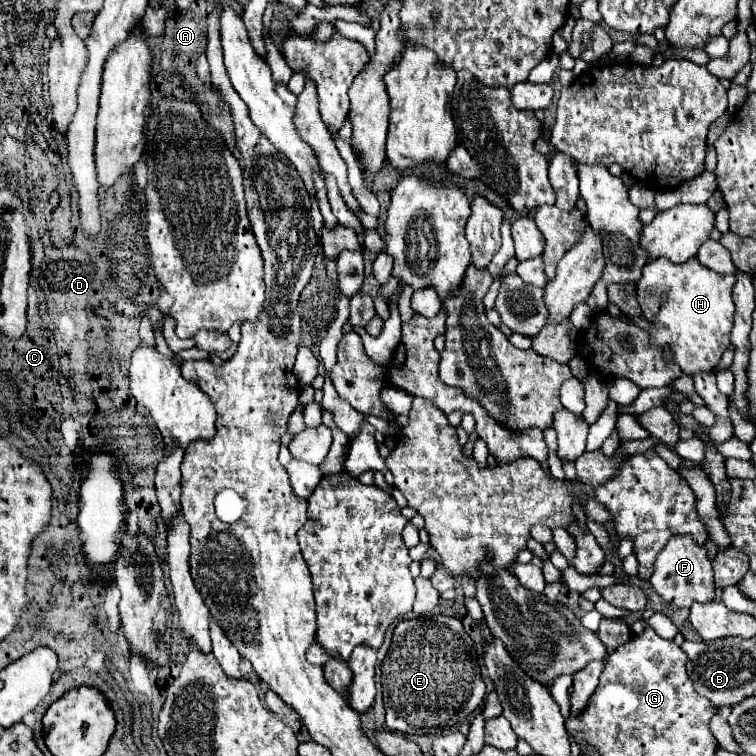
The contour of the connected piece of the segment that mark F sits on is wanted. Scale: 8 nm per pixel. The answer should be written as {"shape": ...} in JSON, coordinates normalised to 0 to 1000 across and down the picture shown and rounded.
{"shape":[[[897,706],[884,714],[878,728],[868,735],[865,759],[860,765],[865,780],[886,799],[897,804],[913,804],[918,796],[944,794],[944,767],[942,767],[942,741],[937,738],[934,722],[918,717],[913,706]]]}

